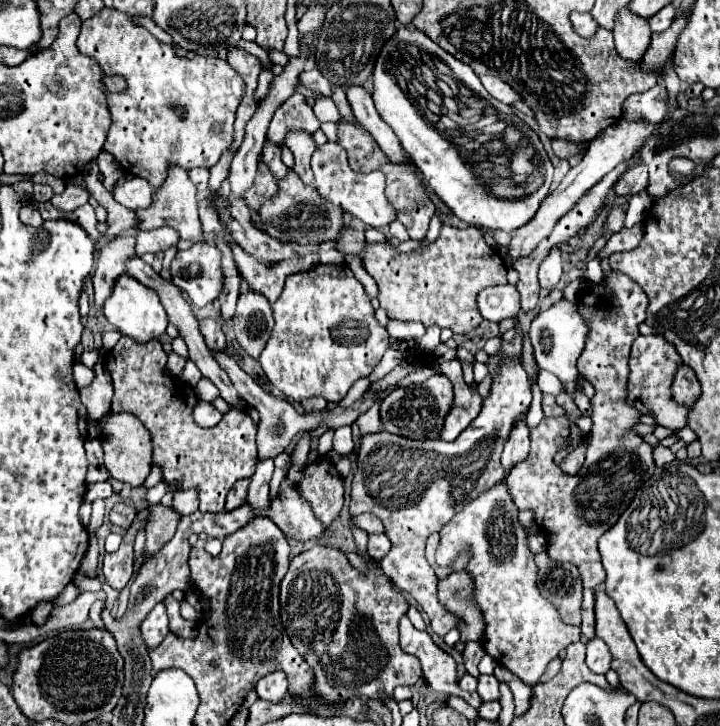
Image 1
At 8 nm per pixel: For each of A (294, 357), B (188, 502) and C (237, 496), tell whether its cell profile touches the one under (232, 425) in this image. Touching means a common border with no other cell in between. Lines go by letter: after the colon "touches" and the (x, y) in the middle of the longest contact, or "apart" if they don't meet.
A: apart
B: touches (196, 493)
C: touches (231, 488)

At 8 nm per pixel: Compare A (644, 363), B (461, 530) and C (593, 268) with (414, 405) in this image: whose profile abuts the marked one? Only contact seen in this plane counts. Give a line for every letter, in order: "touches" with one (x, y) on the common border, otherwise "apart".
A: apart
B: apart
C: apart

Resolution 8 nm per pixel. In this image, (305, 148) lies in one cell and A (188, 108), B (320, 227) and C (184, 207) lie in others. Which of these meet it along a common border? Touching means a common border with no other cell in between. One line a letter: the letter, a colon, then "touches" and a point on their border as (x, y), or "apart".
A: apart
B: touches (300, 178)
C: apart

